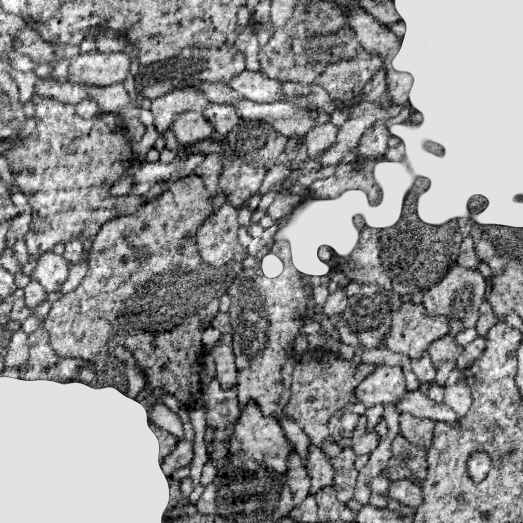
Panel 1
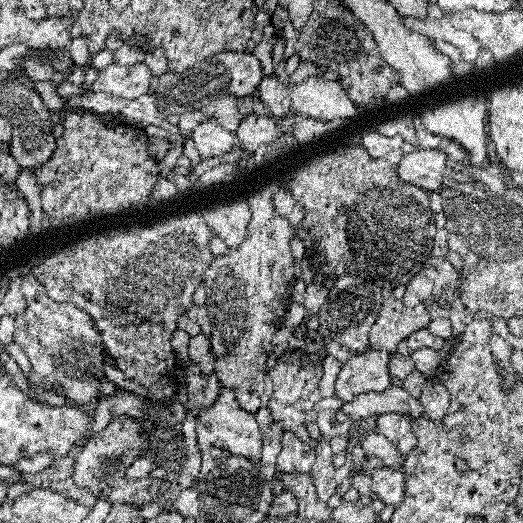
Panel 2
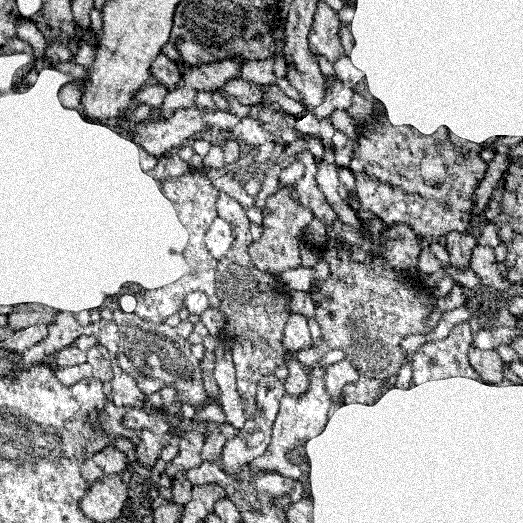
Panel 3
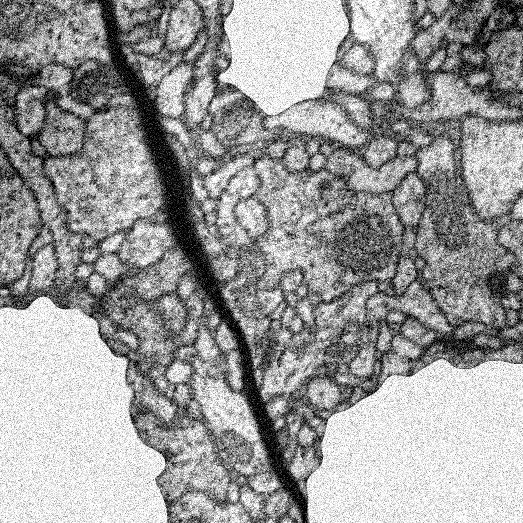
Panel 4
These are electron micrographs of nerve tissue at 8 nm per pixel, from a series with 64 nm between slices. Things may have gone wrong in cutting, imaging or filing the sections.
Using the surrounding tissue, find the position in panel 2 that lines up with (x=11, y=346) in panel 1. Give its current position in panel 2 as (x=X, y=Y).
(x=9, y=293)

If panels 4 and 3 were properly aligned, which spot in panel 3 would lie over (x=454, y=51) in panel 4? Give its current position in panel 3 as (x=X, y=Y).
(x=70, y=56)

